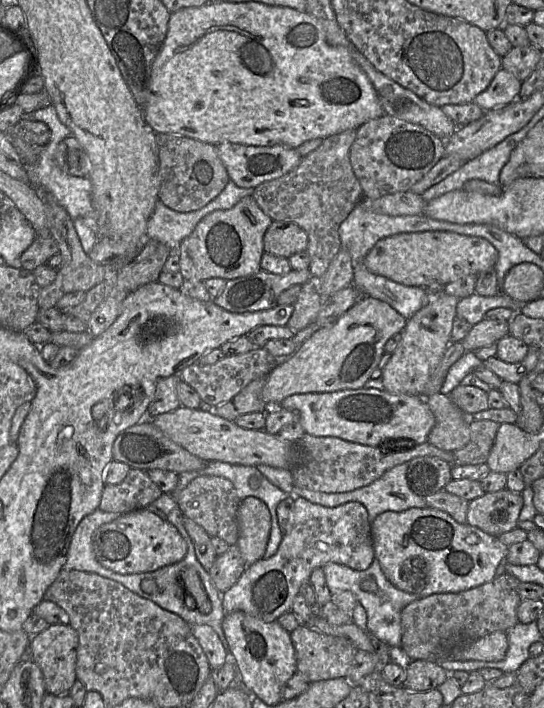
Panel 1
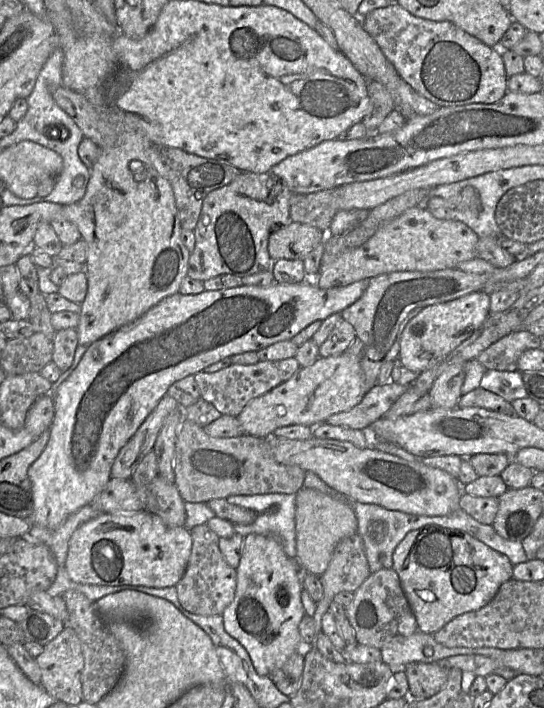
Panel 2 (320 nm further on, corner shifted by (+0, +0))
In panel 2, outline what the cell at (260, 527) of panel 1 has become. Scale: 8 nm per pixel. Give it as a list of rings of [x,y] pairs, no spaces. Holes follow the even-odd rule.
[[[248,534],[243,540],[243,551],[237,572],[235,596],[223,612],[225,631],[236,639],[248,652],[255,671],[260,676],[269,676],[281,667],[295,652],[303,648],[299,623],[306,614],[301,600],[303,589],[301,573],[295,562],[284,552],[280,542],[271,536]]]

